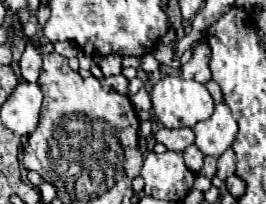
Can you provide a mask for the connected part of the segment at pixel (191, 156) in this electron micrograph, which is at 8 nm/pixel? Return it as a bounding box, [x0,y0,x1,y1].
[182,144,204,174]

